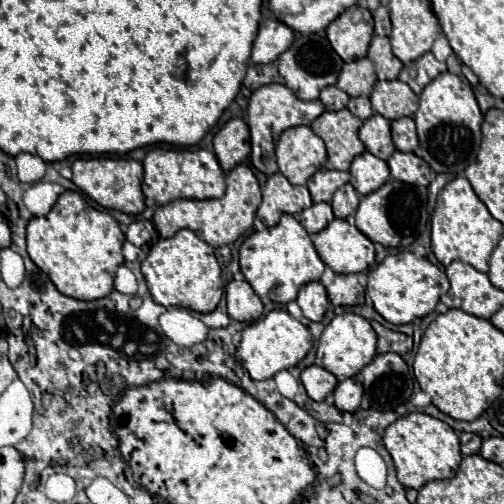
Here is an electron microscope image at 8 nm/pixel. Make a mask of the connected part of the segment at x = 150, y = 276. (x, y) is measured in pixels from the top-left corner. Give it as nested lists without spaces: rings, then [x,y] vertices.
[[[179,230],[173,238],[159,240],[149,250],[141,264],[147,288],[153,300],[161,306],[179,306],[193,312],[213,312],[224,293],[221,266],[217,264],[213,248],[197,238],[191,230]]]

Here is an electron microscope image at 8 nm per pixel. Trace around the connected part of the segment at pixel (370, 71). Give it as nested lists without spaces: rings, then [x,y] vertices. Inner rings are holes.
[[[361,58],[361,60],[343,64],[337,86],[349,96],[369,96],[375,80],[377,76],[375,76],[373,62],[369,58]]]

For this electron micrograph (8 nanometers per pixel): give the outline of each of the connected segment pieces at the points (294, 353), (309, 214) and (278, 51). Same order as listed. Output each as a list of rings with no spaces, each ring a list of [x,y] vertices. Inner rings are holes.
[[[271,310],[267,316],[255,320],[243,330],[243,340],[237,348],[237,360],[247,368],[253,380],[267,380],[273,378],[279,370],[287,370],[303,360],[311,346],[313,336],[299,320],[295,320],[285,310]]]
[[[321,202],[321,204],[313,204],[311,208],[299,212],[295,218],[303,224],[303,228],[309,234],[313,234],[313,232],[321,232],[335,216],[333,216],[331,206],[327,202]]]
[[[275,18],[263,20],[259,24],[259,34],[253,44],[251,60],[257,64],[275,62],[293,44],[293,36],[295,36],[295,32],[287,24],[275,20]]]

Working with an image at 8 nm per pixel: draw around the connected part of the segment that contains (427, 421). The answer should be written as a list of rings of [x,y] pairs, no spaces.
[[[423,412],[407,414],[407,416],[395,420],[391,426],[387,426],[383,444],[385,444],[387,452],[391,454],[395,470],[397,470],[397,478],[405,488],[419,490],[423,484],[427,484],[431,480],[451,478],[451,476],[455,476],[459,462],[461,462],[457,432],[449,424],[437,420],[429,414],[423,414]]]

